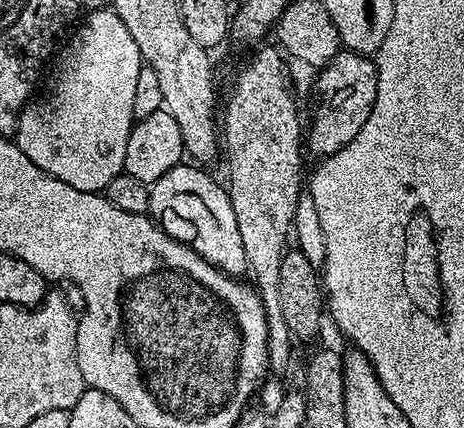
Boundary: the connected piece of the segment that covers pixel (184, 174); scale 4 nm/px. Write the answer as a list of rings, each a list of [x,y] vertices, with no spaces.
[[[181,164],[151,183],[150,217],[170,237],[198,252],[225,275],[243,275],[248,269],[248,261],[230,196],[227,189],[221,183],[219,186],[204,170],[207,169],[196,164]]]

